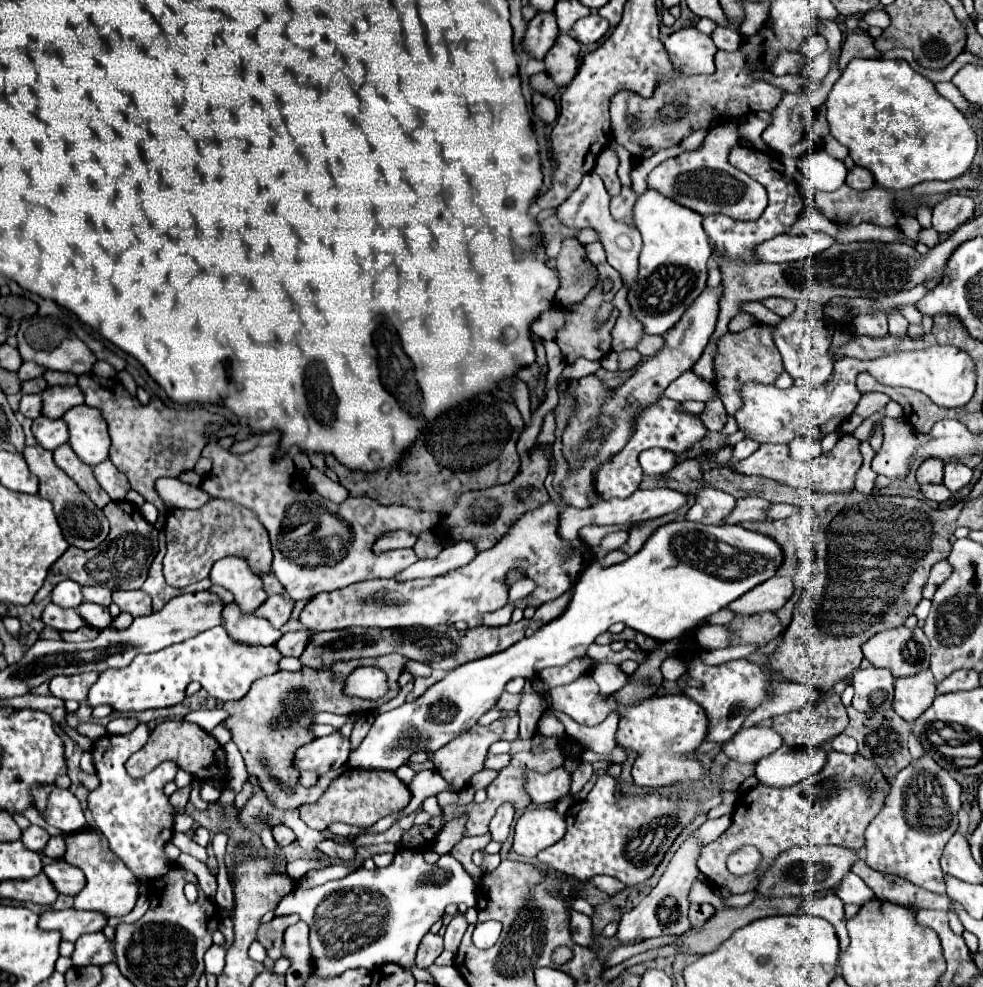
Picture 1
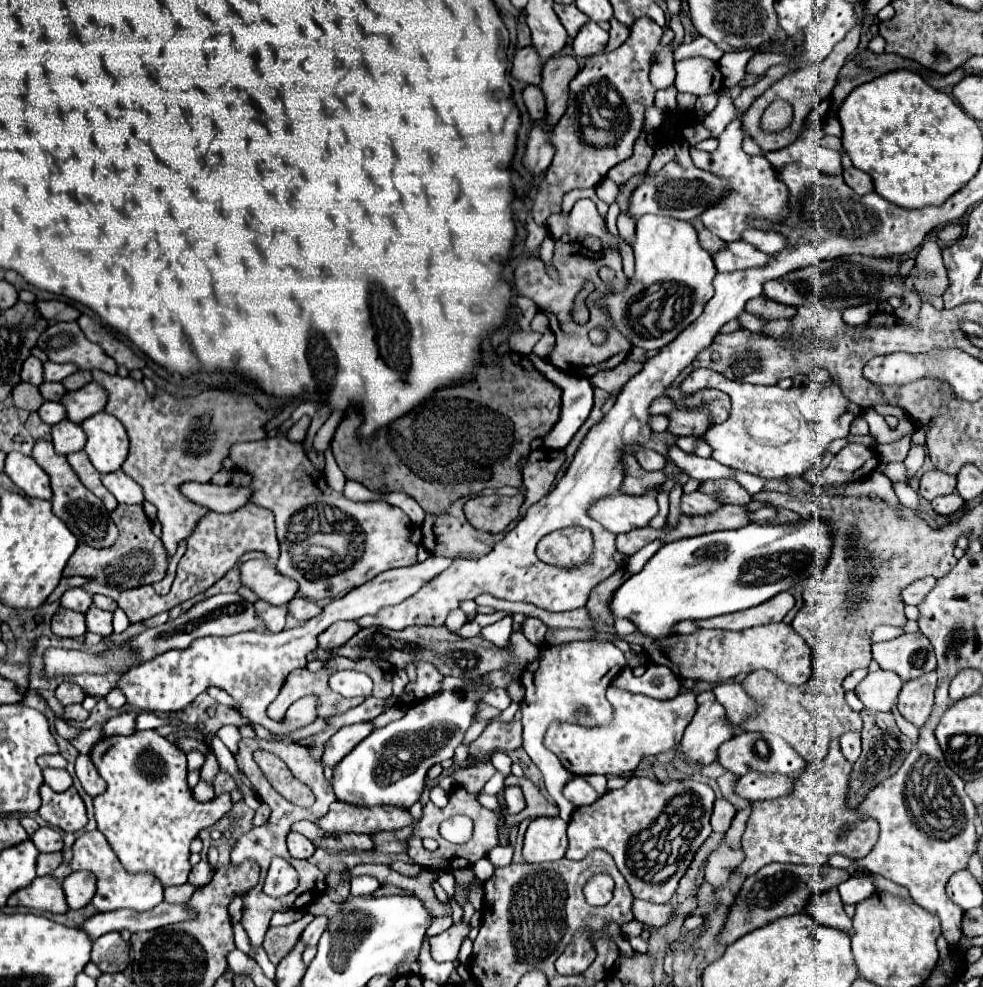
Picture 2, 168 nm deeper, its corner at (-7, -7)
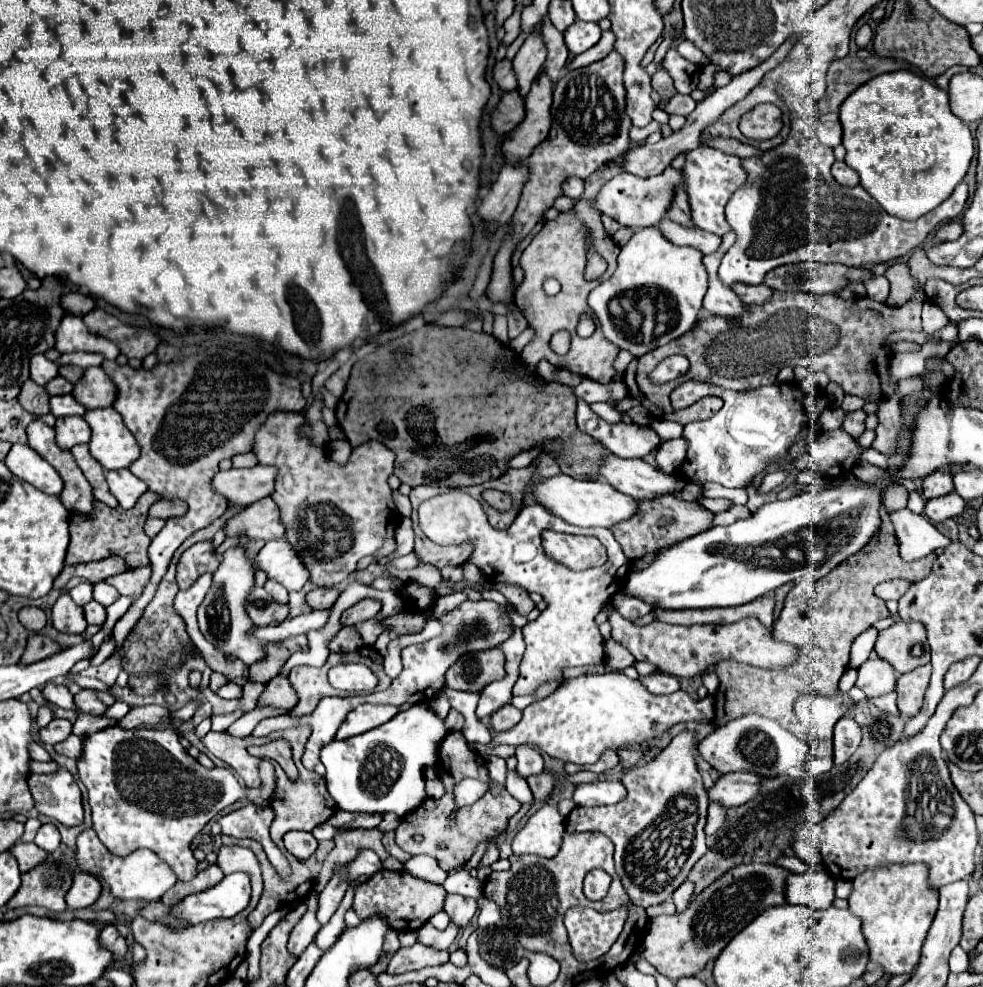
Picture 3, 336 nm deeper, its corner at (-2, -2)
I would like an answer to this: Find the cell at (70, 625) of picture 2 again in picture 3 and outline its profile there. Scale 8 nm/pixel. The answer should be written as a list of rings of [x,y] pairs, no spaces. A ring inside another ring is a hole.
[[[62,592],[52,606],[52,622],[54,628],[64,634],[84,634],[88,626],[82,606],[74,604],[74,600],[66,592]]]

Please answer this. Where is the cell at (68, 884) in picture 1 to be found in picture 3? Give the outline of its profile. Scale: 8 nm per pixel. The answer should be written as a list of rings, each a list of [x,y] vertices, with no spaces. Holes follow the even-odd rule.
[[[86,872],[76,874],[74,876],[74,886],[70,888],[70,894],[66,894],[68,908],[76,910],[76,908],[92,906],[98,900],[100,890],[102,890],[102,884],[96,876],[86,874]]]

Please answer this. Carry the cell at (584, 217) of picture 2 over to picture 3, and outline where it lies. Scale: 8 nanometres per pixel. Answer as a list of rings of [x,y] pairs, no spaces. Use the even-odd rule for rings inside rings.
[[[576,176],[566,178],[564,184],[562,184],[562,192],[566,196],[570,196],[570,198],[578,198],[582,194],[582,190],[584,190],[584,182],[580,178],[576,178]]]

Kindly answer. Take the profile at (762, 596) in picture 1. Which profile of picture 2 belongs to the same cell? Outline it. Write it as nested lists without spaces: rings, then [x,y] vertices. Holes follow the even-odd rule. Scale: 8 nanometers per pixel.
[[[779,593],[775,595],[771,601],[761,603],[759,607],[751,607],[747,611],[737,611],[731,615],[723,615],[723,617],[715,617],[715,619],[701,619],[697,621],[699,627],[703,629],[729,629],[729,631],[737,631],[737,629],[749,629],[749,627],[757,627],[757,625],[765,625],[765,623],[777,623],[783,621],[783,617],[789,613],[789,609],[793,609],[795,599],[793,595]]]

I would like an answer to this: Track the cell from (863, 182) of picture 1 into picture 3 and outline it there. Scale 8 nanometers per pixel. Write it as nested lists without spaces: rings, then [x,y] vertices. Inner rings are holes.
[[[834,162],[832,164],[832,176],[842,184],[842,186],[858,186],[858,174],[852,172],[844,162]]]

